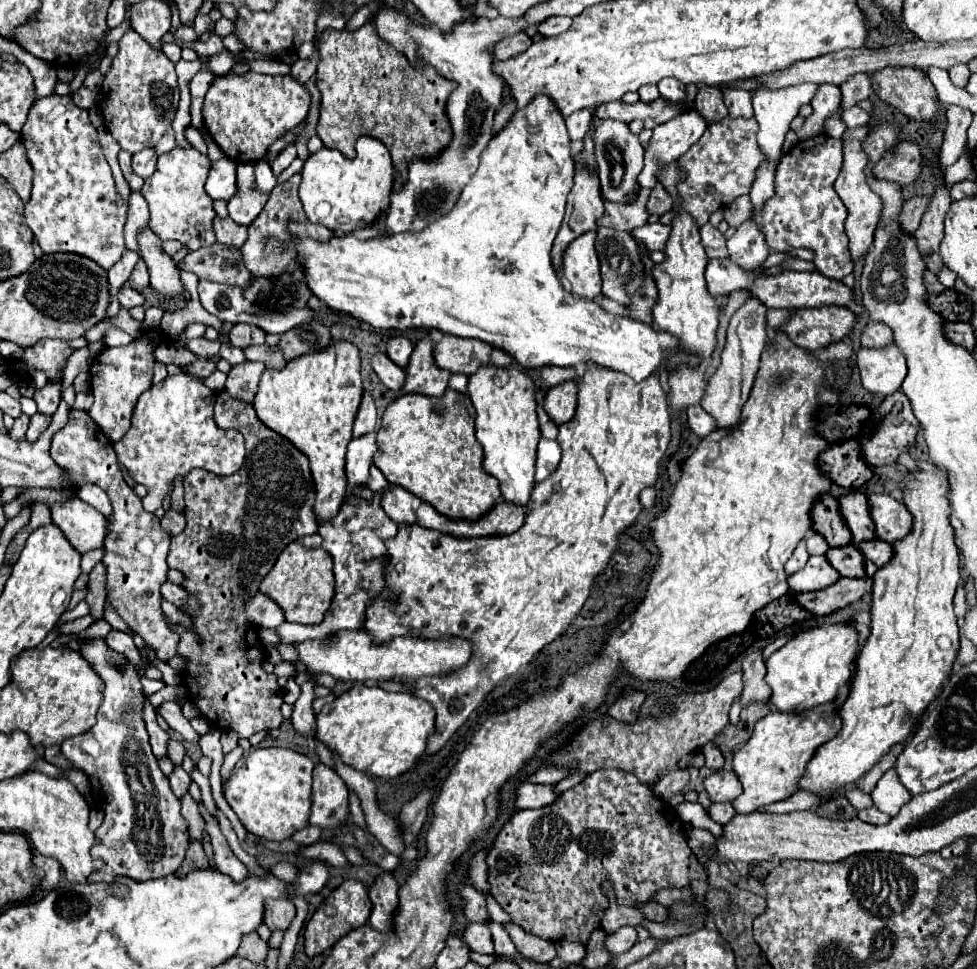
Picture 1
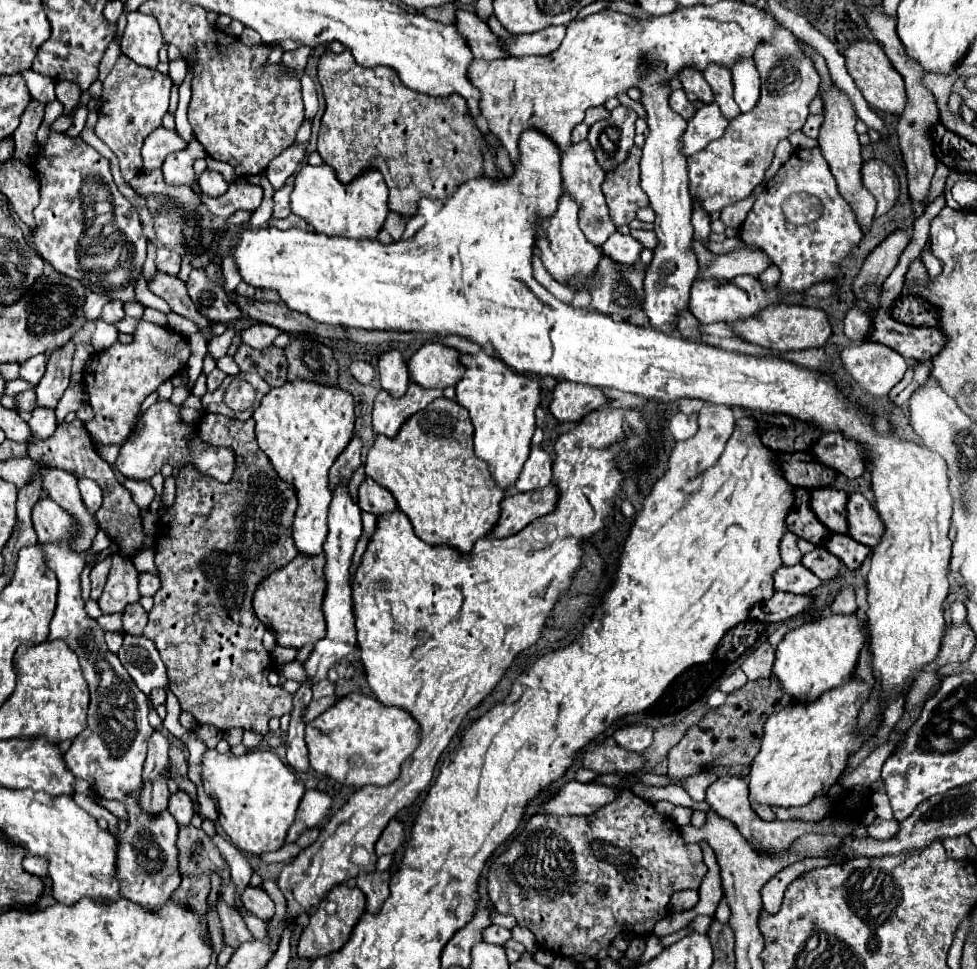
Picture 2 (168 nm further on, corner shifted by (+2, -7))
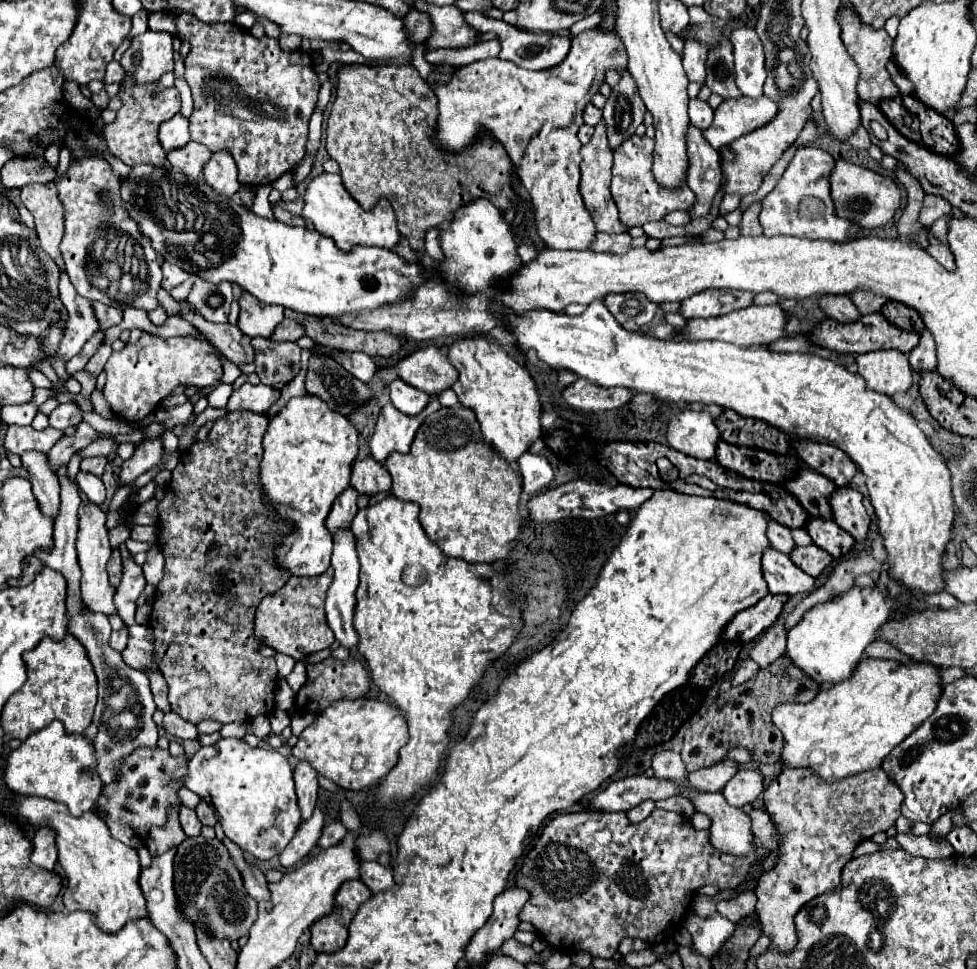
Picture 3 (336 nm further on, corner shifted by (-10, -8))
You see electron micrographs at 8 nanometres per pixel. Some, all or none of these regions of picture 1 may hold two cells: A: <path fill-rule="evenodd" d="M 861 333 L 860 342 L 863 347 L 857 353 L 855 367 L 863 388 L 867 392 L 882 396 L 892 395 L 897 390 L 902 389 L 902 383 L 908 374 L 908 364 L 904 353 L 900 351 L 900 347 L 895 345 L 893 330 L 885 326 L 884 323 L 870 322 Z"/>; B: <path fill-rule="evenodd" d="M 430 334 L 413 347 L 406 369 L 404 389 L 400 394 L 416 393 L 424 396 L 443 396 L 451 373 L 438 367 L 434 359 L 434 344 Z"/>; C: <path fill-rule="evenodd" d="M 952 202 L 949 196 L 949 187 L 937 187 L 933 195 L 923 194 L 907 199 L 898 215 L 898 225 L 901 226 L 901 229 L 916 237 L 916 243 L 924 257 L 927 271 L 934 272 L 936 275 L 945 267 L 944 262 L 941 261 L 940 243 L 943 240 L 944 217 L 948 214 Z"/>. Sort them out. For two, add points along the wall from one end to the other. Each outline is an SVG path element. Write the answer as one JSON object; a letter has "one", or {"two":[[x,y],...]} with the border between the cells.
{"A":{"two":[[894,345],[891,344],[881,348],[863,347]]},"B":"one","C":{"two":[[931,195],[923,215],[914,234]]}}

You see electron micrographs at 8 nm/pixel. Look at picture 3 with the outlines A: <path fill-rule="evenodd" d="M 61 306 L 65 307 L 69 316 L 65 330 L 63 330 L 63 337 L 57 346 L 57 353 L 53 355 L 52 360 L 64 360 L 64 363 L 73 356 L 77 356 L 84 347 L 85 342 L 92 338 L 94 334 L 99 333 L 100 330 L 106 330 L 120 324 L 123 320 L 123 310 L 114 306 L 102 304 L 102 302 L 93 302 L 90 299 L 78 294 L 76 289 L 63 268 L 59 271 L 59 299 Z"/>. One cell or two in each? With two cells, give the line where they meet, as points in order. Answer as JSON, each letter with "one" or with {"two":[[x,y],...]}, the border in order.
{"A":{"two":[[93,302],[92,307],[100,329]]}}

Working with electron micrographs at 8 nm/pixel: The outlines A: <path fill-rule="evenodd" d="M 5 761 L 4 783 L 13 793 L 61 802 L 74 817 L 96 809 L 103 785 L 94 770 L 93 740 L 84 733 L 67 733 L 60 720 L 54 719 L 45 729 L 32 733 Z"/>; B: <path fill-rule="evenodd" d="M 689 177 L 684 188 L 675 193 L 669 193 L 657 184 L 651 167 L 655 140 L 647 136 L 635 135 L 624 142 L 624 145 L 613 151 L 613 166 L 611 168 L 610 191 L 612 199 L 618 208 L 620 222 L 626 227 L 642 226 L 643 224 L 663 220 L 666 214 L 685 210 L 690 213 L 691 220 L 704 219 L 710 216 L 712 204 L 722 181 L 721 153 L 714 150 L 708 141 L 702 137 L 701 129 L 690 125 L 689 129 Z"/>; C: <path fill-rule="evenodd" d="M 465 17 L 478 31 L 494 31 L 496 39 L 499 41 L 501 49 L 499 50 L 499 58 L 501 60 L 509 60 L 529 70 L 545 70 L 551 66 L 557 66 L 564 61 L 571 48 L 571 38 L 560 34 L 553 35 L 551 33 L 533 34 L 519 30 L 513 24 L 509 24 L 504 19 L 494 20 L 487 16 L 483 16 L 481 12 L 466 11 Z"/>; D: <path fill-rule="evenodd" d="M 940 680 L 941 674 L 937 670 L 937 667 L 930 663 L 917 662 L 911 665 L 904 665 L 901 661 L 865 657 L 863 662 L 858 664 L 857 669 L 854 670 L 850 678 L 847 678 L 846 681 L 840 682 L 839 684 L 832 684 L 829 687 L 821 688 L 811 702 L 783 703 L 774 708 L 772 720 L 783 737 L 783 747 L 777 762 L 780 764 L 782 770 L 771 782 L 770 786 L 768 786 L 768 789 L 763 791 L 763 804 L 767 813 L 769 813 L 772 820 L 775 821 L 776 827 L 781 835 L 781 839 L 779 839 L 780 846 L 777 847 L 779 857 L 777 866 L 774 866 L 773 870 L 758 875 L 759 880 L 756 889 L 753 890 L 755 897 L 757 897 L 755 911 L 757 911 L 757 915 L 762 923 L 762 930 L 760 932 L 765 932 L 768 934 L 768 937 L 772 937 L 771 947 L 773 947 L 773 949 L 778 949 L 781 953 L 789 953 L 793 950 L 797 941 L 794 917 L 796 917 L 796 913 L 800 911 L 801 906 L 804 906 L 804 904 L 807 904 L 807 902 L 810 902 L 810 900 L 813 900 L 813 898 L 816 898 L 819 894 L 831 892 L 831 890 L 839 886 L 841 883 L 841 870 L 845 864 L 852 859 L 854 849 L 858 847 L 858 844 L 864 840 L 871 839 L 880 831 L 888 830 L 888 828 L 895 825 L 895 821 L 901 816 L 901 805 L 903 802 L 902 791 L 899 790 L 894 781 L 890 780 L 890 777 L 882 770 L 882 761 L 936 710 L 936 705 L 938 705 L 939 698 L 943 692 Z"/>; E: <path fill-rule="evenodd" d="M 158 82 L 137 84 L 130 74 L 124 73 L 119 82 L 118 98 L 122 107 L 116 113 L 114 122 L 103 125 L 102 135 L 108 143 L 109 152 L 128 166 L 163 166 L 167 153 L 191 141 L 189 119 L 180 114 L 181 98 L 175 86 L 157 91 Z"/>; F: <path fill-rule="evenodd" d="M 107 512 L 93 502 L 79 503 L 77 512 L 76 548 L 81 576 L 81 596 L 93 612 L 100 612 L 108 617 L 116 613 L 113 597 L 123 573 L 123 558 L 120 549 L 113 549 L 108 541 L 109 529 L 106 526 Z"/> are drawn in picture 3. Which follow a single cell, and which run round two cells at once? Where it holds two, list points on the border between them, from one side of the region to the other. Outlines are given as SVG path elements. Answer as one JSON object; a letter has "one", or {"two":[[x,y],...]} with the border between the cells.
{"A":"one","B":{"two":[[685,186],[694,194],[694,201],[689,211]]},"C":"one","D":{"two":[[880,768],[861,771],[829,784],[808,768],[782,769]]},"E":{"two":[[179,113],[166,119],[159,126],[157,132],[159,144],[166,153]]},"F":{"two":[[113,549],[105,569],[108,581],[114,587]]}}

